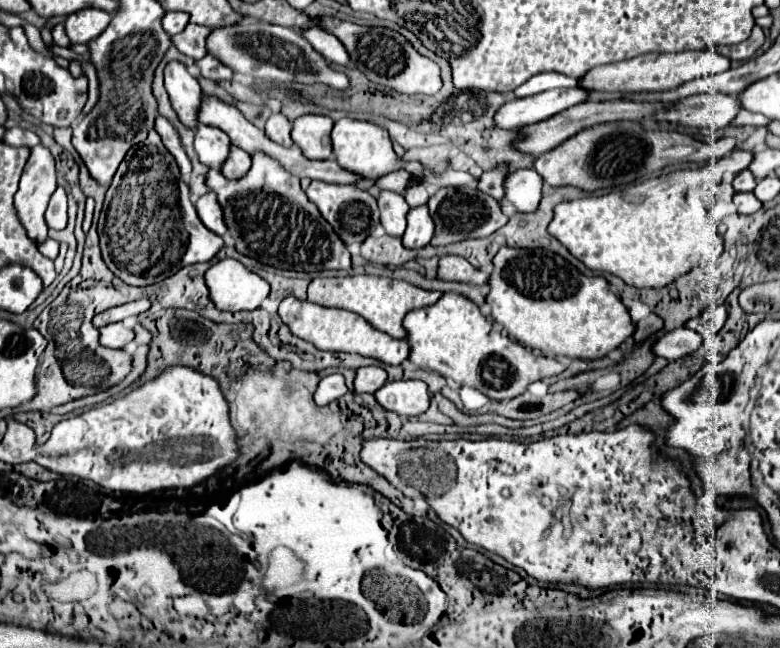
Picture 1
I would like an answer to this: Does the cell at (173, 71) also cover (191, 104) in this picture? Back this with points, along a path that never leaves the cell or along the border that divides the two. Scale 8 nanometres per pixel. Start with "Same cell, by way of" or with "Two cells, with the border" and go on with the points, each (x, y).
Same cell, by way of (189, 102)

